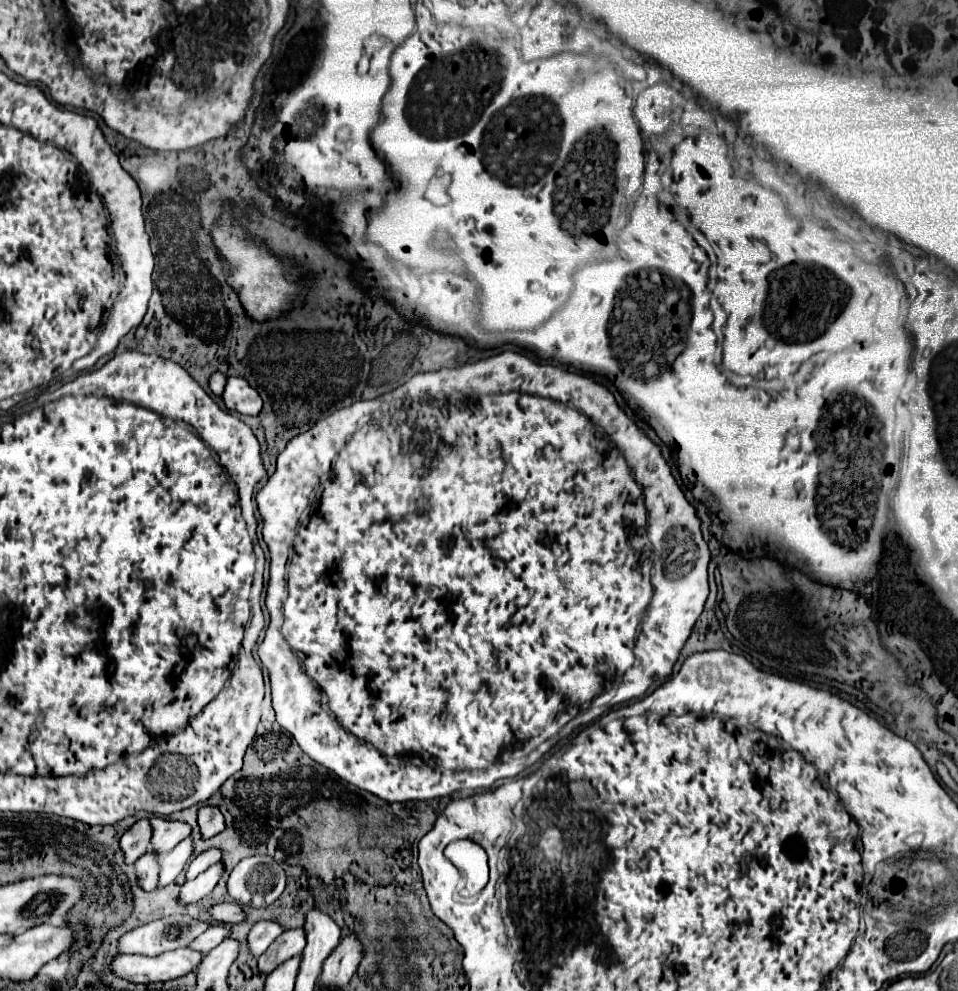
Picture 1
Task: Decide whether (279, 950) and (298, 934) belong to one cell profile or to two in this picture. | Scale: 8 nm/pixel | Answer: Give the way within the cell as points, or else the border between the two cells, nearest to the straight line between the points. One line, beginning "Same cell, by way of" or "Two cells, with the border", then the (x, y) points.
Same cell, by way of (290, 944)

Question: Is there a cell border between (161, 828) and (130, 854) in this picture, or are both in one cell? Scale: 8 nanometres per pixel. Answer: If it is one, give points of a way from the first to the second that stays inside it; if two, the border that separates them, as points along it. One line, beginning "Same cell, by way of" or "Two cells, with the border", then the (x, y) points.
Two cells, with the border (148, 816), (152, 828), (152, 838), (150, 839), (149, 852)

